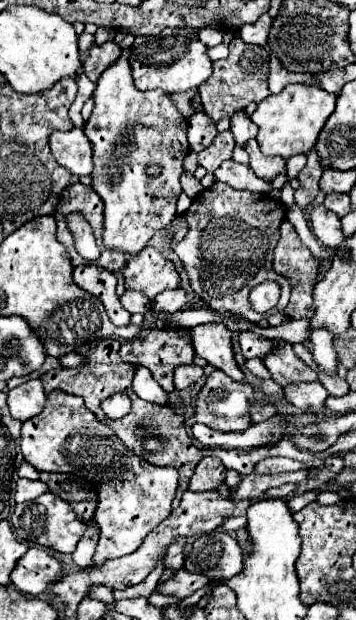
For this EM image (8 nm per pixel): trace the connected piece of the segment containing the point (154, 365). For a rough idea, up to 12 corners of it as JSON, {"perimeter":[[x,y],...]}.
{"perimeter":[[151,328],[123,342],[119,356],[141,364],[165,392],[173,370],[191,364],[185,330]]}

